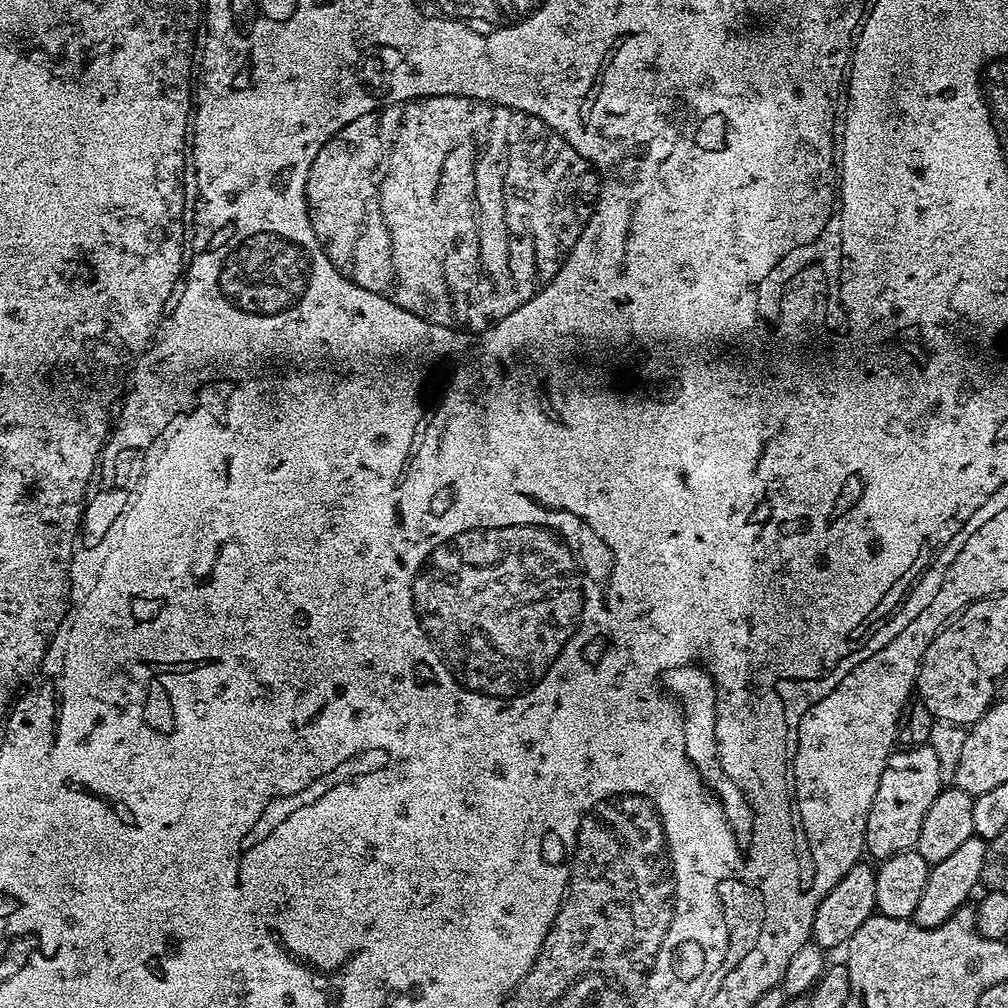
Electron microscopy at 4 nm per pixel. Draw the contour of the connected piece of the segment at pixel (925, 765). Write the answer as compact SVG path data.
M927 746L919 748L901 747L889 756L880 775L878 790L866 818L864 847L873 861L889 860L894 854L911 852L922 834L922 818L926 810L934 806L934 798L942 791L938 778L938 758L934 750Z

